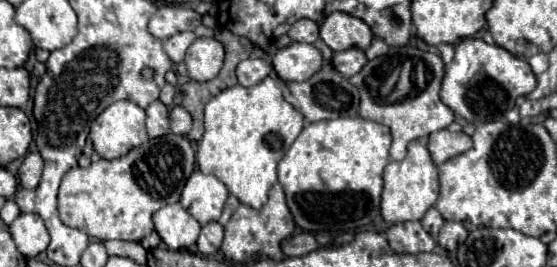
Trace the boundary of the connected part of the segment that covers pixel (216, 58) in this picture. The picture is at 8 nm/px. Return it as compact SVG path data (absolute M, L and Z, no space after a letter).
M200 37L188 47L184 63L188 67L190 79L194 81L214 79L224 63L224 45L214 37Z

